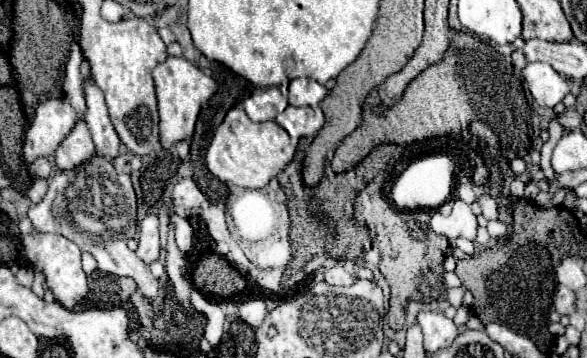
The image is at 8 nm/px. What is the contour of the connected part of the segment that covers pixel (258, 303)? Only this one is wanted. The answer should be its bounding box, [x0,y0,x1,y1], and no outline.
[238,299,266,329]

